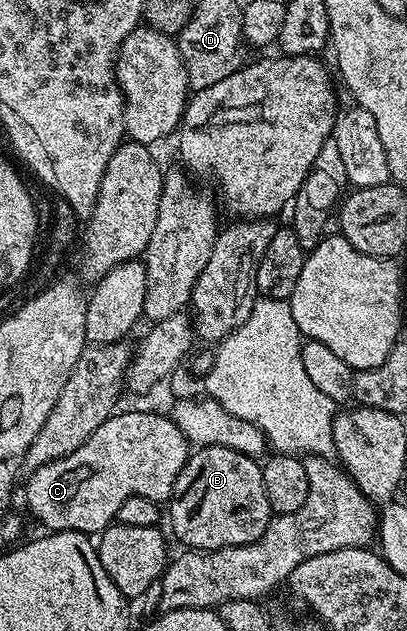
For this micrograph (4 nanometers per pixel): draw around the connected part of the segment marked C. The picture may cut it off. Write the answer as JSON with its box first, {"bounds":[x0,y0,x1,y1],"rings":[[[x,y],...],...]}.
{"bounds":[25,411,191,533],"rings":[[[123,411],[103,421],[75,453],[51,461],[28,476],[25,503],[46,532],[100,533],[116,520],[119,505],[127,497],[138,495],[164,504],[173,494],[175,481],[191,454],[189,440],[168,414]]]}

